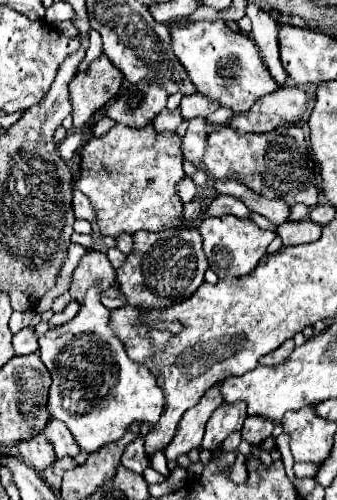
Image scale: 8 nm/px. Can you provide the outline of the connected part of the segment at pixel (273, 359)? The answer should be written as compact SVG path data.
M287 340L287 342L283 342L275 352L263 356L263 360L261 360L259 364L261 364L261 366L277 366L277 364L281 364L283 360L287 360L287 356L293 352L293 348L295 348L293 340Z

